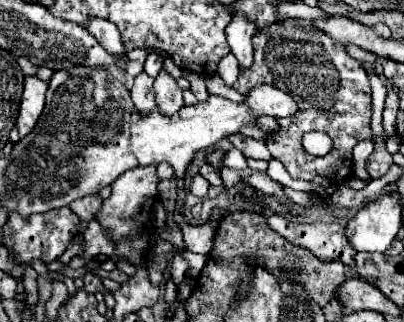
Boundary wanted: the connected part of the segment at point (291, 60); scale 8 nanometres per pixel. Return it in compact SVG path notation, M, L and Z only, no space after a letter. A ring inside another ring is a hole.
M289 18L283 24L271 24L271 26L267 26L267 30L261 30L255 34L253 48L255 48L253 64L247 70L241 70L233 88L241 94L247 94L247 90L255 88L257 84L271 84L271 86L291 94L291 98L295 98L295 102L299 106L299 110L293 116L275 118L281 134L269 134L265 140L271 156L277 158L285 166L285 170L291 174L291 178L301 178L301 180L311 182L315 176L323 176L331 184L337 184L337 186L343 184L347 178L353 176L351 174L353 172L353 160L351 160L353 146L359 140L371 138L371 126L369 126L371 124L371 84L369 84L367 70L363 68L361 62L357 62L355 58L351 58L347 54L343 44L333 42L333 38L329 38L327 34L317 30L311 20ZM307 130L323 130L325 134L329 134L333 140L333 150L323 158L315 158L309 152L305 152L301 146L301 136Z

